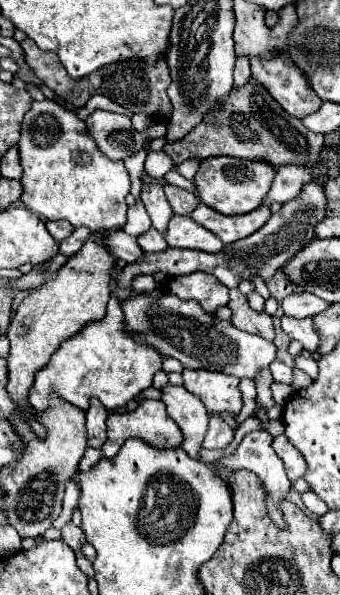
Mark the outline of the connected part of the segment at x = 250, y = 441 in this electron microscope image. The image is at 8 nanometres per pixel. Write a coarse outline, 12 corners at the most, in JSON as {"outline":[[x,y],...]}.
{"outline":[[268,432],[246,434],[222,468],[256,472],[270,494],[268,508],[286,526],[276,502],[290,480]]}

